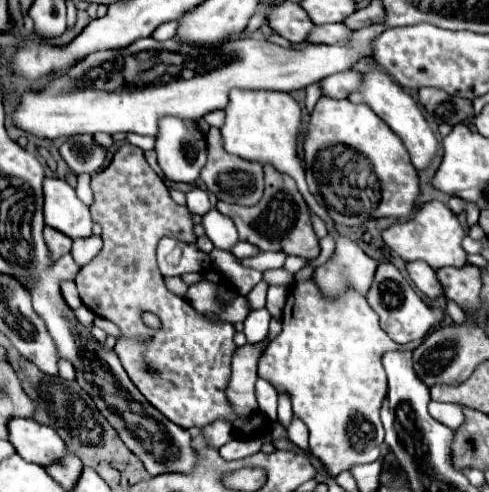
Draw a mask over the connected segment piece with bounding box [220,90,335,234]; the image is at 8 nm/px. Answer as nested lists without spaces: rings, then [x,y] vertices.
[[[232,90],[230,104],[224,112],[226,112],[226,122],[220,128],[222,138],[224,138],[224,150],[244,160],[272,164],[278,172],[292,176],[309,208],[325,222],[328,233],[334,234],[335,224],[310,193],[305,172],[298,158],[298,134],[300,134],[300,124],[302,124],[302,112],[300,112],[298,102],[288,92]]]

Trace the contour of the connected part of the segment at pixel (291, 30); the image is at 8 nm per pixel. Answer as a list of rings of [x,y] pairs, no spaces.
[[[284,2],[276,6],[270,16],[270,26],[292,44],[306,44],[308,34],[314,28],[310,16],[296,2]]]

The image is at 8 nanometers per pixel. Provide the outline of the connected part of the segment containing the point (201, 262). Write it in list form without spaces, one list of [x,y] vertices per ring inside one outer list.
[[[162,238],[158,244],[158,266],[164,276],[182,276],[186,272],[202,272],[204,268],[210,266],[210,256],[204,254],[202,250],[196,248],[196,244],[186,244],[178,242],[172,238]]]

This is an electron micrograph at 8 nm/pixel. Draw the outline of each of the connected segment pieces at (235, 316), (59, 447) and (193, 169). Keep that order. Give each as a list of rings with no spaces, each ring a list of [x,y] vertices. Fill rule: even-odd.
[[[200,280],[192,284],[186,292],[186,300],[196,308],[196,312],[214,322],[244,322],[250,312],[246,300],[240,294],[230,302],[222,302],[218,298],[218,284],[212,284],[210,280]]]
[[[14,418],[8,424],[10,430],[10,442],[14,444],[16,452],[38,466],[54,464],[56,460],[62,460],[68,454],[68,446],[56,432],[48,426],[38,424],[36,420],[26,418]]]
[[[174,116],[162,118],[154,150],[158,154],[158,166],[162,168],[164,176],[170,178],[172,182],[186,182],[188,184],[188,182],[196,182],[200,178],[200,170],[206,164],[206,140],[194,120],[180,120]],[[188,150],[192,150],[194,154],[188,156]]]

